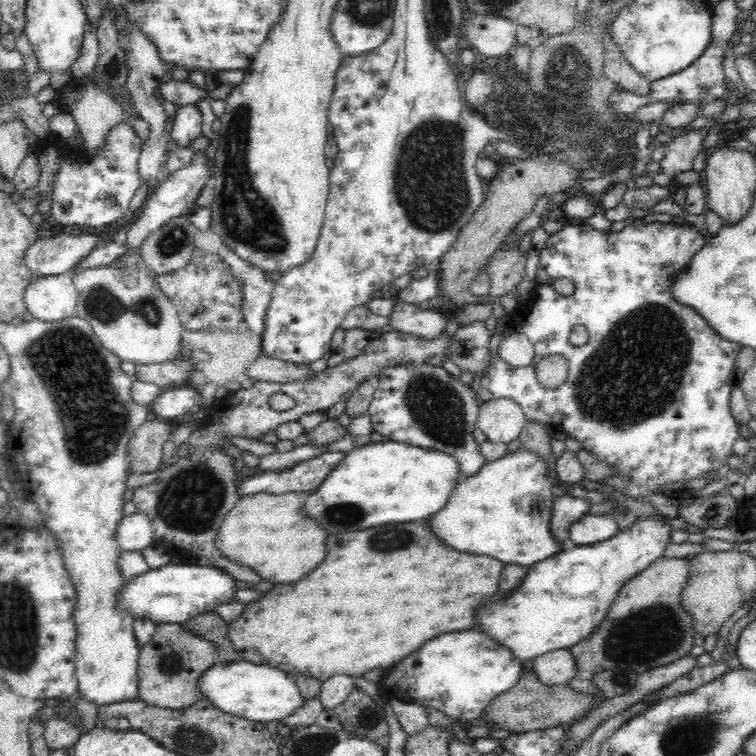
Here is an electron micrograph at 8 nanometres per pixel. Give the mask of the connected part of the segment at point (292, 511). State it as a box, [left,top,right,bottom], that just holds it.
[217,492,328,584]

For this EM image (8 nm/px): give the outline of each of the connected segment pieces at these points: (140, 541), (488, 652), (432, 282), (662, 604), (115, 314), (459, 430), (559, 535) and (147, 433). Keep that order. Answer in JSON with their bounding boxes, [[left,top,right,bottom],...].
[[117,513,154,552],[377,630,522,725],[393,265,440,305],[568,557,696,679],[73,265,182,366],[369,362,486,478],[550,497,590,549],[128,421,171,474]]

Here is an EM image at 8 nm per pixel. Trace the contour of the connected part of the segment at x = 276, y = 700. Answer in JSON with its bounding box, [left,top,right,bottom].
[200,660,305,723]

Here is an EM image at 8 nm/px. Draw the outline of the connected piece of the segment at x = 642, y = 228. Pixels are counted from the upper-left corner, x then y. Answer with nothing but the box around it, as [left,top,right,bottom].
[482,220,742,502]

